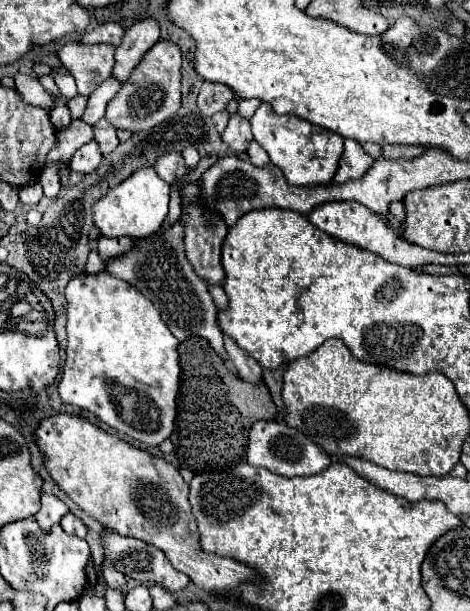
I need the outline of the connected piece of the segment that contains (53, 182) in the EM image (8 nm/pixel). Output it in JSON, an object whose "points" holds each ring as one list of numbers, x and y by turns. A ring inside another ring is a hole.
{"points":[[61,162,53,164,53,166,45,166,41,176,39,176,39,182,43,186,43,192,47,198,55,198,61,190,61,184,59,184,59,176,57,176,57,168,59,168]]}

